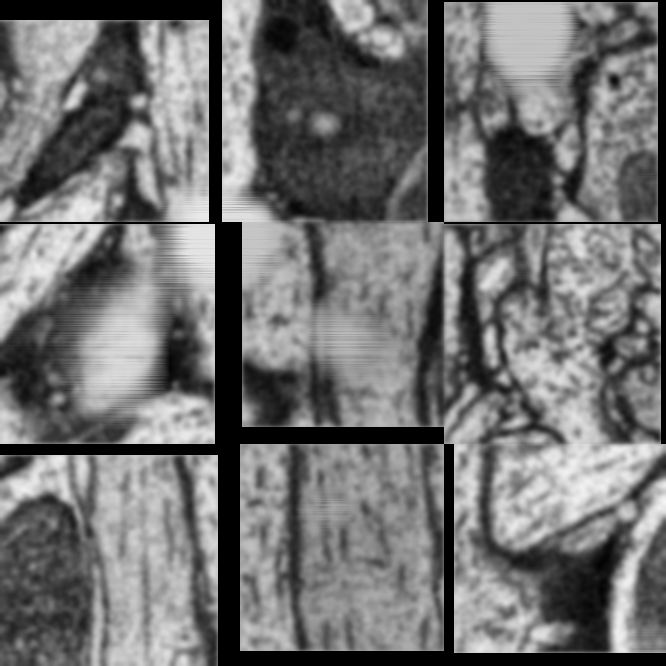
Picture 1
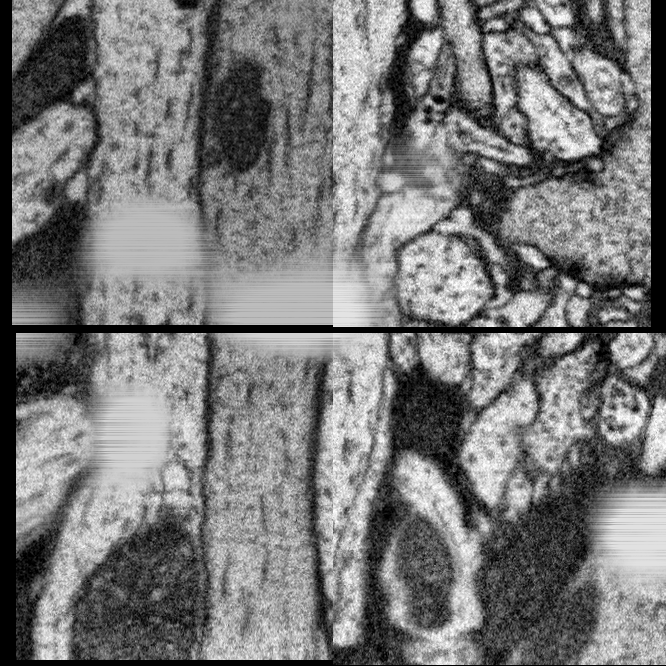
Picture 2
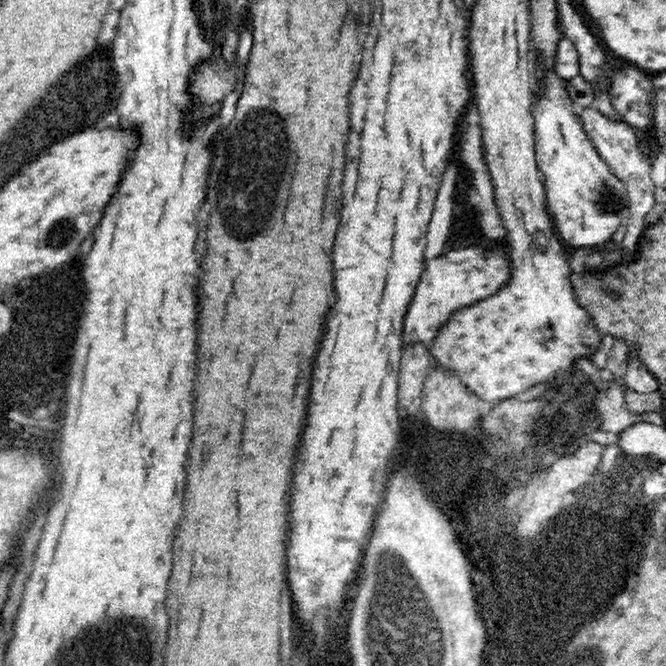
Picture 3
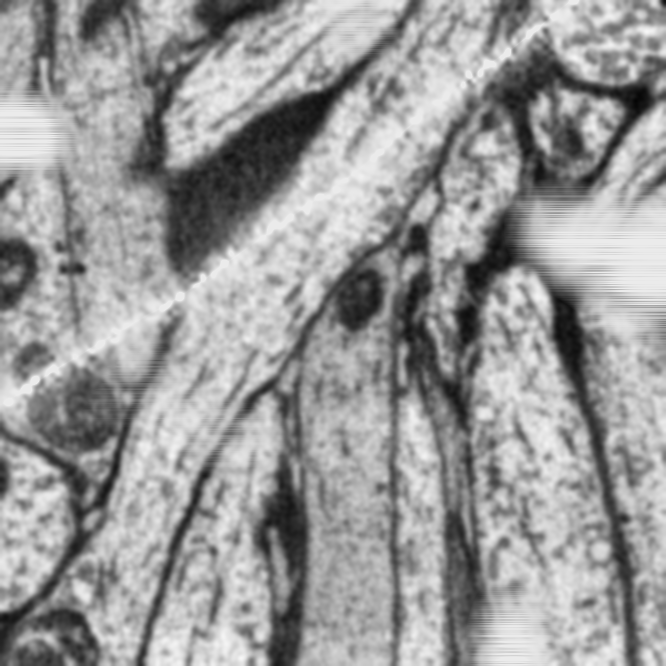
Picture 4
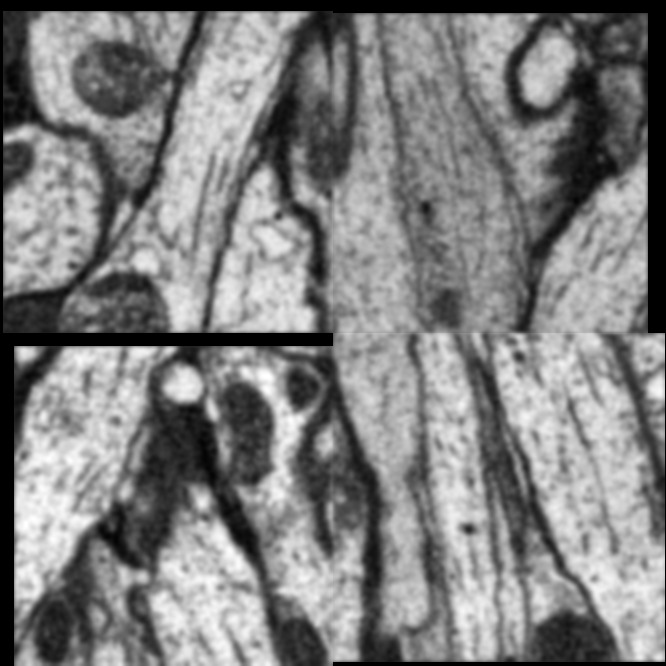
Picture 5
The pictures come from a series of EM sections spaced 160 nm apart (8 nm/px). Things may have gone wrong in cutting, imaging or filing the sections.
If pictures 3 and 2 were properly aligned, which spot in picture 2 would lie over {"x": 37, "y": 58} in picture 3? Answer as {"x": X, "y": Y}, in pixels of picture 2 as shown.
{"x": 23, "y": 16}

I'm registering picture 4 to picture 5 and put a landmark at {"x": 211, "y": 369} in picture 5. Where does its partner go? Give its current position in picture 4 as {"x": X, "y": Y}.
{"x": 538, "y": 80}

